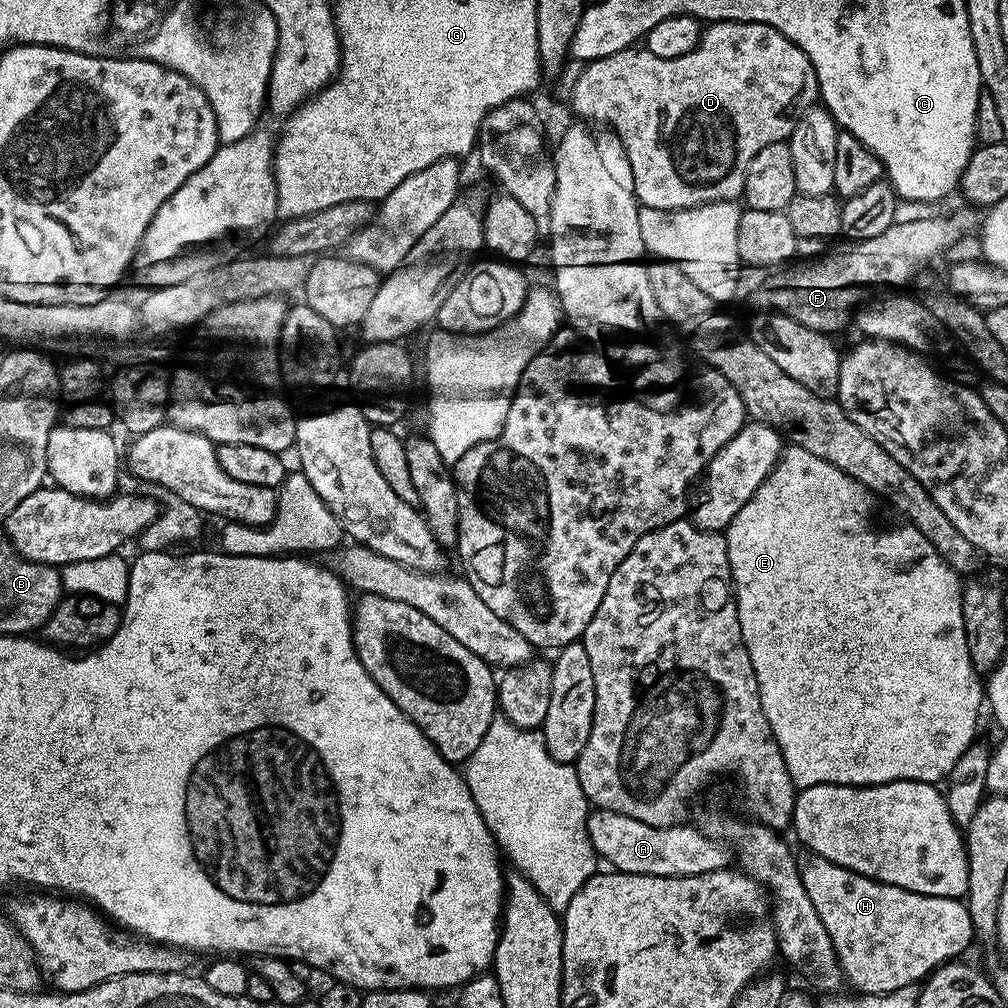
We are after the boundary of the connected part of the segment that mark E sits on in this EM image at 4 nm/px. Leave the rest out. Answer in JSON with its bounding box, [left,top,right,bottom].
[726,446,985,789]

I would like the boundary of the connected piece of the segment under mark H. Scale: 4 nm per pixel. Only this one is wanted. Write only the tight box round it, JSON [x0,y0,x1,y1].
[800,855,974,994]

